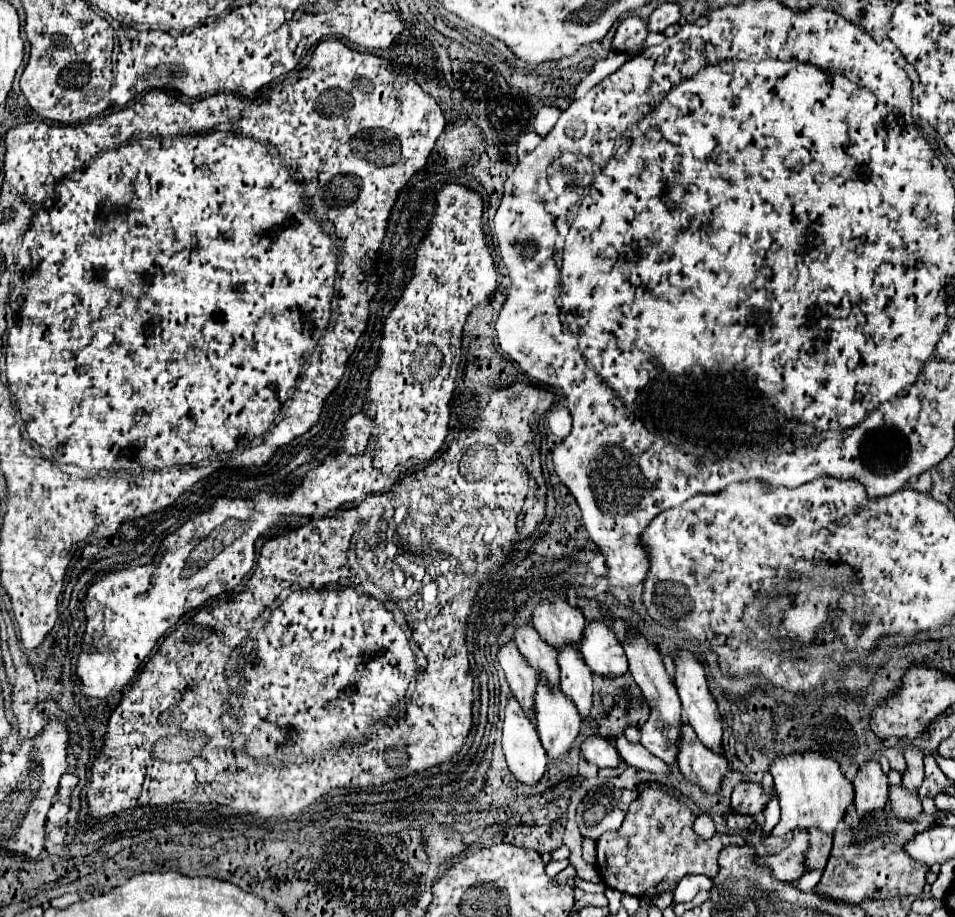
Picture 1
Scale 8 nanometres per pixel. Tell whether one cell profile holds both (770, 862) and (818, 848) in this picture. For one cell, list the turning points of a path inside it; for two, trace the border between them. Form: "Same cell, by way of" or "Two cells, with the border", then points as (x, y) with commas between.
Two cells, with the border (804, 872), (803, 859), (805, 858), (805, 853), (809, 844), (809, 833)

